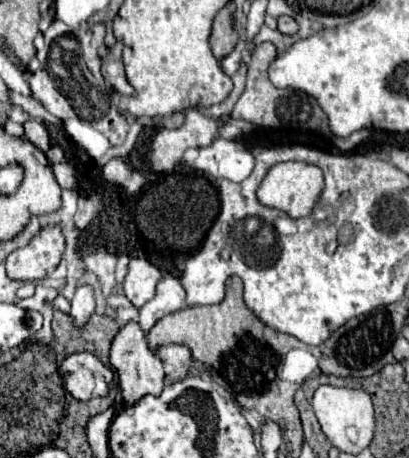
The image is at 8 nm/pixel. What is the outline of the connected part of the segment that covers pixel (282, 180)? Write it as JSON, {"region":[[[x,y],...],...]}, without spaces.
{"region":[[[285,161],[277,163],[269,169],[265,179],[261,181],[257,189],[257,199],[265,207],[275,207],[285,211],[293,219],[309,217],[313,213],[313,207],[317,205],[323,191],[323,171],[317,165],[309,165],[303,161]]]}

